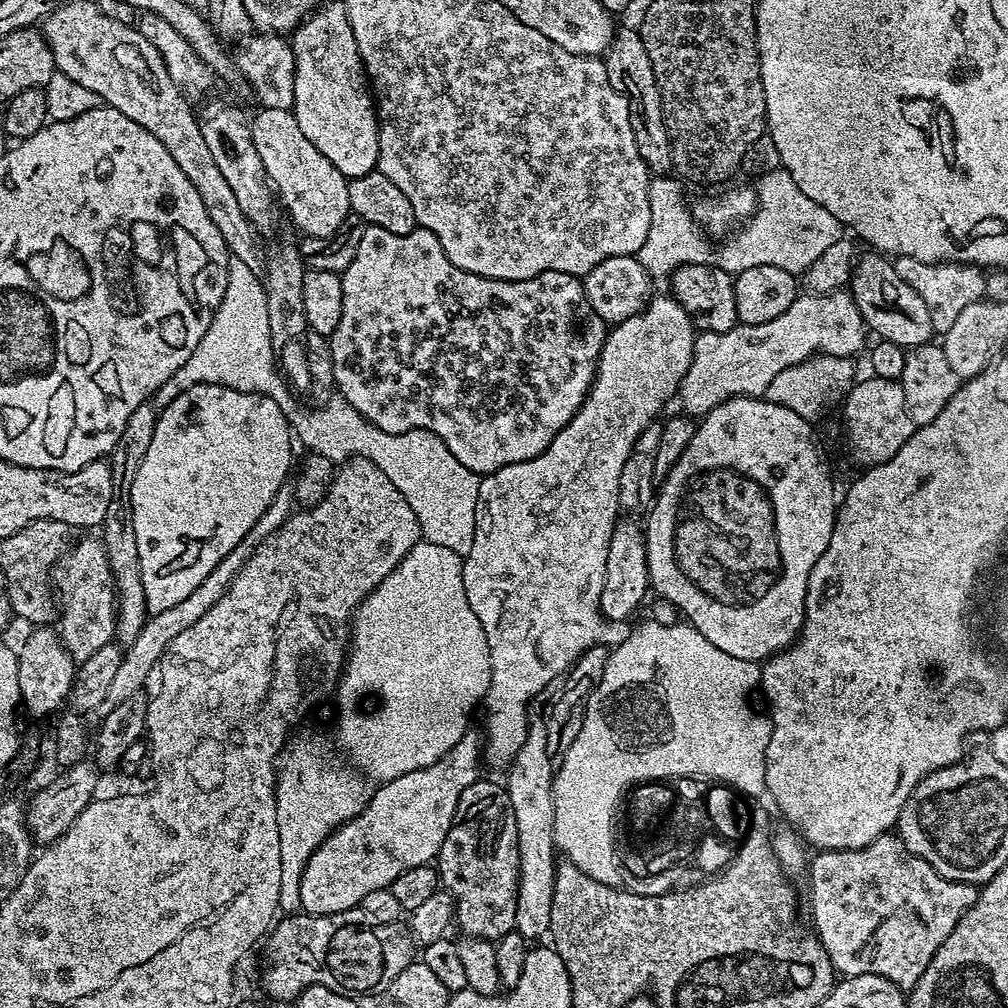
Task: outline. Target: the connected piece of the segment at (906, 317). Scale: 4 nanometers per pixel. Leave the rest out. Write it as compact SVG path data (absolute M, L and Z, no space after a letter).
M883 254L868 255L872 256L861 255L853 264L852 279L850 281L850 291L864 319L865 329L871 335L873 332L873 337L886 342L894 342L906 350L929 343L934 336L932 323L930 322L930 310L926 310L926 302L922 302L922 298L918 298L918 290L914 290L914 286L910 286L902 278L898 278L895 263L889 257Z

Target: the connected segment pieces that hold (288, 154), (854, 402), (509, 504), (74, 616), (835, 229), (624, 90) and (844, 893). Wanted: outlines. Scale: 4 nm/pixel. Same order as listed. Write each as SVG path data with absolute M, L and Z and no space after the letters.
M261 107L257 116L251 117L252 137L254 138L254 150L258 150L258 158L262 158L262 166L264 167L264 175L268 177L271 187L274 189L275 195L284 203L288 210L289 216L293 222L301 228L304 236L313 236L314 238L326 238L330 234L334 234L342 226L342 222L350 215L352 207L350 206L350 190L348 189L349 177L342 174L342 170L338 170L338 166L334 166L334 162L330 162L330 158L326 158L326 154L322 154L322 150L318 150L318 146L314 146L314 142L310 142L310 138L306 138L306 134L302 134L302 130L298 126L295 116L286 108L266 108Z
M869 375L867 379L857 379L843 397L844 440L848 443L849 454L860 466L881 464L894 458L894 454L906 446L914 431L912 419L906 410L906 394L902 394L899 380L887 380L874 375Z
M653 295L634 318L626 318L626 322L615 325L605 335L588 397L554 442L550 442L542 454L526 462L514 462L514 466L502 466L502 470L489 472L481 479L474 546L470 546L468 555L463 557L462 582L466 586L470 610L478 614L478 622L482 622L490 646L490 686L486 697L488 733L485 731L482 736L482 760L487 767L489 764L504 770L512 763L522 742L526 742L530 723L528 703L547 684L555 685L587 648L613 648L630 638L633 625L629 621L607 621L600 613L602 582L606 582L606 554L618 523L616 515L622 512L618 478L642 430L653 424L664 403L679 393L686 370L690 370L697 335L696 325L675 296Z
M97 537L80 539L61 556L52 571L52 583L60 600L58 635L77 663L90 658L115 639L117 593L107 558L107 550Z
M781 166L755 181L756 210L739 230L715 252L704 241L701 225L692 221L688 208L680 200L672 200L672 184L668 178L656 178L649 183L650 231L642 242L638 259L649 277L667 277L687 264L715 263L717 268L733 274L751 270L753 266L779 266L781 270L802 274L829 246L842 238L842 225L826 206L818 206L814 198L806 198Z
M635 27L624 28L621 32L619 29L602 59L610 86L614 86L614 90L618 90L618 94L622 94L628 103L630 126L634 130L634 142L638 142L638 154L642 154L642 162L646 162L649 173L671 173L672 147L664 121L660 91L654 78L654 66L650 66L650 58L646 54L646 46L640 41L639 31Z
M896 834L879 836L858 850L820 850L815 855L806 869L812 887L811 927L841 977L878 974L900 988L912 989L978 895L977 885L939 876L930 862L909 850Z

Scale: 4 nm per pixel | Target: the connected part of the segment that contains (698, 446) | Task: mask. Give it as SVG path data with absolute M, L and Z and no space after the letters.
M735 396L733 400L714 406L697 423L694 438L690 438L690 446L686 446L686 454L682 454L667 476L663 477L647 513L648 528L646 524L643 533L651 591L669 600L684 615L681 617L697 628L702 638L706 638L706 642L714 642L718 650L726 650L726 654L734 658L763 662L796 643L800 628L804 625L804 603L810 570L814 570L814 562L822 558L822 550L830 546L830 534L834 530L838 507L838 492L836 496L832 489L832 472L828 469L828 460L812 433L812 427L809 421L794 414L794 410L786 410L786 406L778 406L767 398Z

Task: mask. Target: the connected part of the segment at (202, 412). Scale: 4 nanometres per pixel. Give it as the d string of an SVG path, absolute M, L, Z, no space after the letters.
M199 384L190 386L190 390L178 394L178 398L174 398L174 402L170 402L170 406L159 409L154 426L154 438L150 438L150 446L146 449L142 464L138 466L138 472L130 491L130 502L133 503L134 538L138 542L142 589L145 590L145 606L148 610L177 606L178 602L182 602L184 598L197 590L203 579L242 542L246 534L250 532L250 528L274 502L275 495L278 494L280 488L286 484L288 471L290 471L289 476L293 471L292 444L294 445L294 433L286 414L282 414L282 410L278 406L278 402L274 402L274 398L266 398L262 394L234 390L221 384Z

